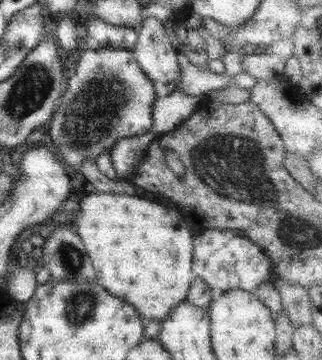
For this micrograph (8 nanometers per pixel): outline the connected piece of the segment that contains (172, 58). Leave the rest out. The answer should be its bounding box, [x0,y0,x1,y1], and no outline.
[132,17,180,83]

